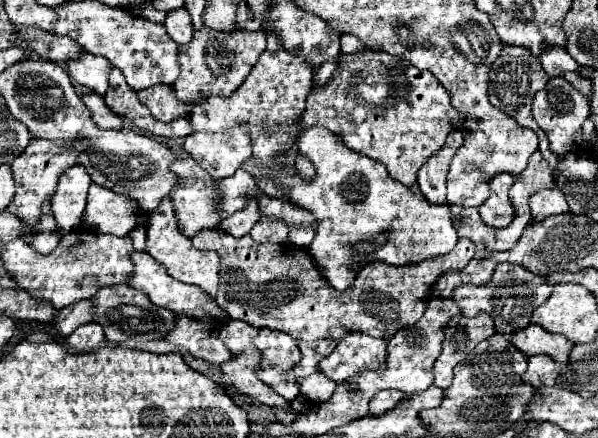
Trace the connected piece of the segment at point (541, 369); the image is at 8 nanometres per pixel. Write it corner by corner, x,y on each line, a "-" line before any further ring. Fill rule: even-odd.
546,355
528,357
528,369
522,375
524,383
532,385
534,389
552,387
556,383
556,377
558,377
558,369
556,369
556,363
550,361
550,357

